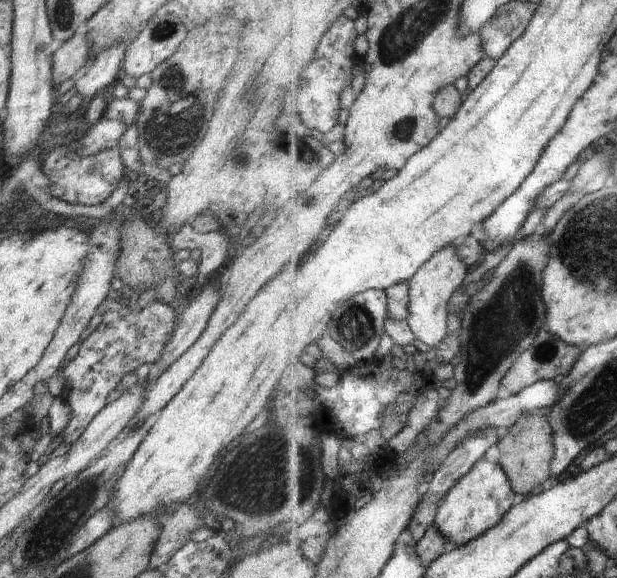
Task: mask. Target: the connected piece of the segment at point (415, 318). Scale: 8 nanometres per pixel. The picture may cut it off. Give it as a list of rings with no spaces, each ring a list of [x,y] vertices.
[[[460,243],[452,244],[438,252],[419,271],[411,281],[410,316],[408,318],[412,330],[417,338],[430,347],[438,347],[448,337],[448,316],[450,316],[450,302],[454,294],[464,284],[468,272],[472,271],[470,264],[460,256]]]

